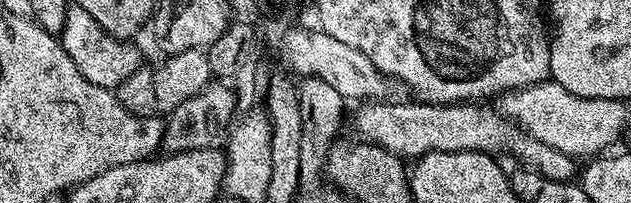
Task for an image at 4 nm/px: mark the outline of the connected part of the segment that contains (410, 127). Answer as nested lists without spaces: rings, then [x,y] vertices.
[[[365,102],[360,105],[361,108],[357,112],[357,132],[362,141],[366,144],[380,144],[381,147],[388,150],[388,152],[394,152],[396,156],[402,158],[420,158],[425,155],[426,152],[488,152],[490,154],[498,154],[497,152],[510,152],[517,160],[522,160],[524,167],[526,169],[532,170],[540,174],[541,176],[546,176],[552,180],[568,180],[572,181],[574,177],[578,175],[579,164],[574,157],[563,154],[559,150],[551,150],[551,146],[545,145],[543,142],[539,142],[539,138],[534,136],[529,136],[528,133],[522,132],[520,128],[511,120],[505,119],[500,112],[497,111],[496,107],[489,106],[489,108],[481,108],[485,106],[480,106],[475,102],[462,102],[460,104],[426,104],[424,102],[416,102],[417,104],[405,104],[406,102]]]

